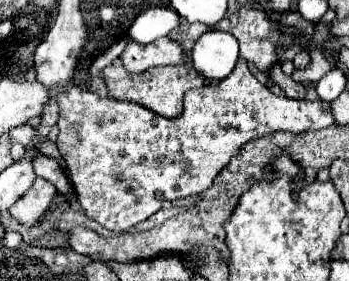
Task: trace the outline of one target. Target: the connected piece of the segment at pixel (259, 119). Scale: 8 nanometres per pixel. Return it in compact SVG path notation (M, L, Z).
M239 59L235 69L219 81L219 85L204 85L185 93L185 111L177 119L165 119L139 103L117 101L113 97L99 97L93 91L81 89L73 83L59 89L59 135L57 147L67 163L73 189L81 209L109 231L129 231L133 225L149 219L161 209L165 201L175 201L195 193L203 193L213 185L215 175L231 161L239 149L257 137L273 131L305 133L333 125L331 105L325 101L305 101L273 95L249 71L247 61Z

